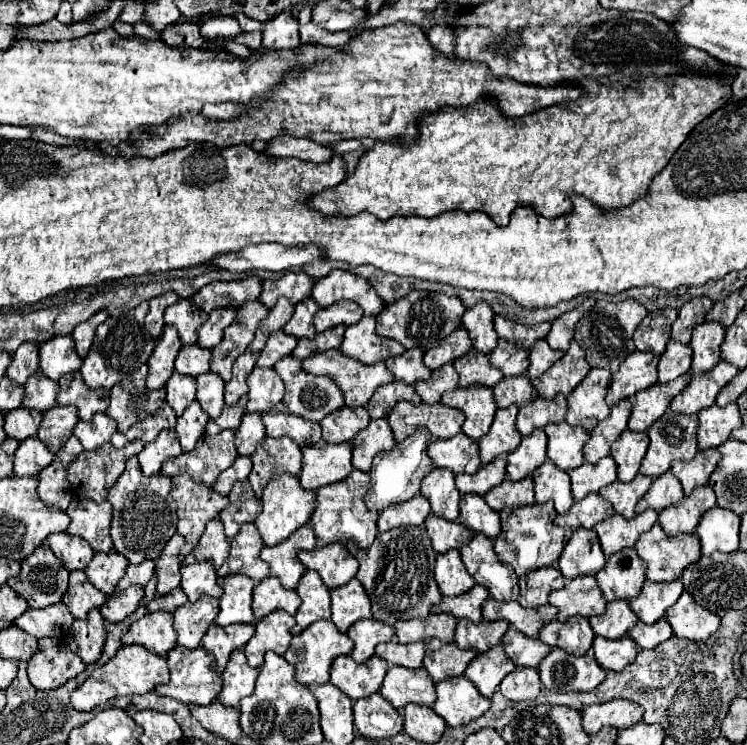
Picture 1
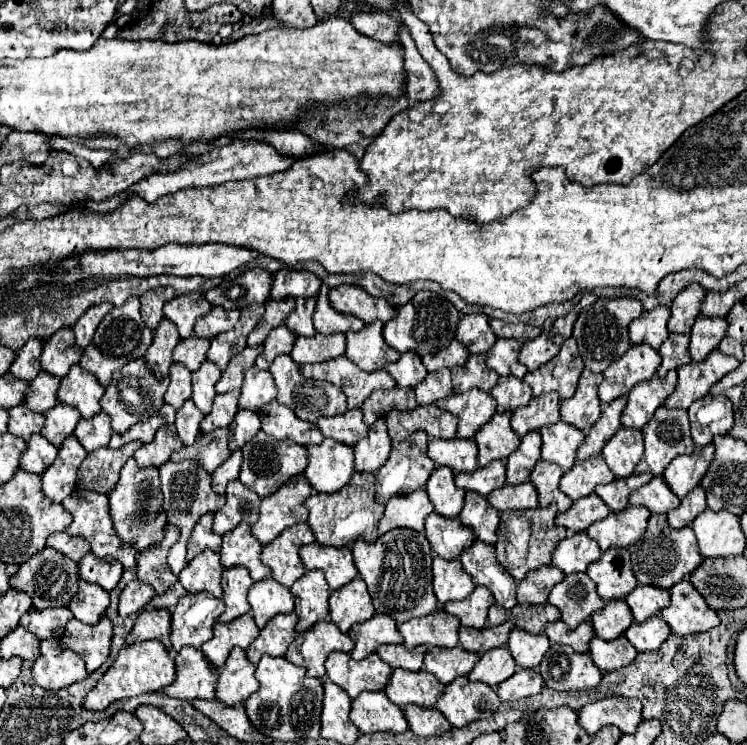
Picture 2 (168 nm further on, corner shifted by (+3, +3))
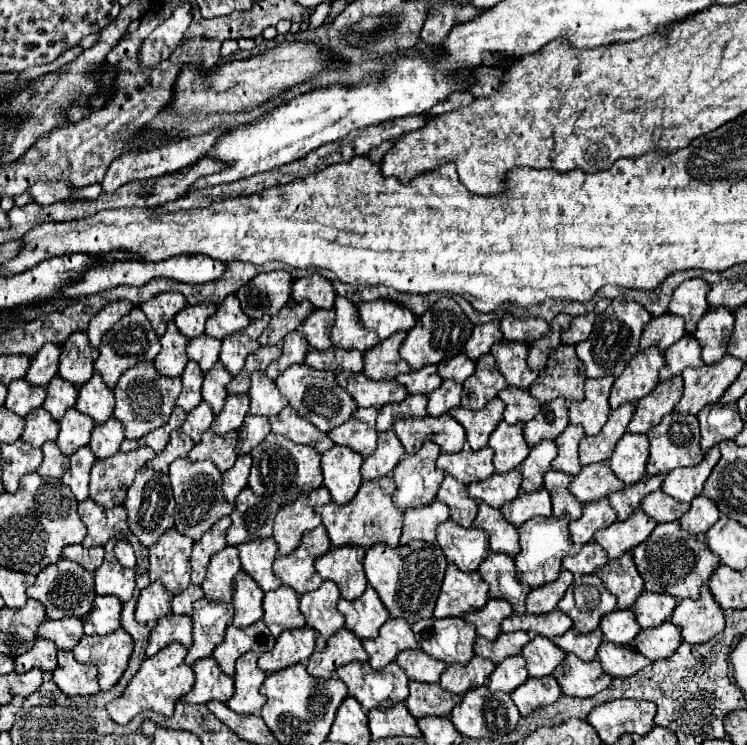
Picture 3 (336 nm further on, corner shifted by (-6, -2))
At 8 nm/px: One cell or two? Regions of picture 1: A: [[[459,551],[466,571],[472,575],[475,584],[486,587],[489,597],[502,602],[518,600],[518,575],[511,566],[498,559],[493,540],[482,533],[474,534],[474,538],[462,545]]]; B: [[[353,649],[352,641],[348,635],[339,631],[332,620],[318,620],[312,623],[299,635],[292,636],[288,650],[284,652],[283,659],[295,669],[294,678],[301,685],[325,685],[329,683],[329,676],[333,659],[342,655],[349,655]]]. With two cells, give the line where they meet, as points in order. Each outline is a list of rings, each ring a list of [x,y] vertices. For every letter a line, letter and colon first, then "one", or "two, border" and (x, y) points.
A: one
B: one

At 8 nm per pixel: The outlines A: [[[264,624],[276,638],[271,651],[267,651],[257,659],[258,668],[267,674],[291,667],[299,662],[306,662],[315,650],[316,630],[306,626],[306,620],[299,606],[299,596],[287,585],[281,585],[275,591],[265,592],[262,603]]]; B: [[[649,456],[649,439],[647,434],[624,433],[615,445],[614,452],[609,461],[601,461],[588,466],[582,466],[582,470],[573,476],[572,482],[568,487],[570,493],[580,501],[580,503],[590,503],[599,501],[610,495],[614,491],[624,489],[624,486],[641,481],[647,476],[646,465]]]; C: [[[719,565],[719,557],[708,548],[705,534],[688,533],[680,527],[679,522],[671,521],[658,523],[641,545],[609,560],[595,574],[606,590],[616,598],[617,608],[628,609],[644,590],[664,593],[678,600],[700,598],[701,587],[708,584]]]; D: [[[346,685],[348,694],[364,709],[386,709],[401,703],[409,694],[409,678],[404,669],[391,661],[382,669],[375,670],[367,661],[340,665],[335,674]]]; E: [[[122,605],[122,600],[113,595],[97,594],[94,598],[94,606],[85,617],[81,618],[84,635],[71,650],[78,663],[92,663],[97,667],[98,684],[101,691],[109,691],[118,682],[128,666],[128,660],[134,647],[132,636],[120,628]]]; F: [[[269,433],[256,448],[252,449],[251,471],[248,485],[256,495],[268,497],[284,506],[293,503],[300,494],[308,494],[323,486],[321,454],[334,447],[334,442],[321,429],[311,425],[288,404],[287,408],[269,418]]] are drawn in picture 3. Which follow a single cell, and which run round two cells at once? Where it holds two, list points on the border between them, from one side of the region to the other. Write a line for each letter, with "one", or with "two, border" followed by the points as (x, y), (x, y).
A: two, border (305, 626), (287, 628), (276, 638)
B: two, border (608, 461), (608, 466), (625, 485)
C: two, border (631, 552), (633, 563), (643, 580), (645, 589)
D: one
E: two, border (119, 628), (102, 635), (84, 634)
F: two, border (271, 433), (279, 433), (294, 442), (307, 444), (320, 454)

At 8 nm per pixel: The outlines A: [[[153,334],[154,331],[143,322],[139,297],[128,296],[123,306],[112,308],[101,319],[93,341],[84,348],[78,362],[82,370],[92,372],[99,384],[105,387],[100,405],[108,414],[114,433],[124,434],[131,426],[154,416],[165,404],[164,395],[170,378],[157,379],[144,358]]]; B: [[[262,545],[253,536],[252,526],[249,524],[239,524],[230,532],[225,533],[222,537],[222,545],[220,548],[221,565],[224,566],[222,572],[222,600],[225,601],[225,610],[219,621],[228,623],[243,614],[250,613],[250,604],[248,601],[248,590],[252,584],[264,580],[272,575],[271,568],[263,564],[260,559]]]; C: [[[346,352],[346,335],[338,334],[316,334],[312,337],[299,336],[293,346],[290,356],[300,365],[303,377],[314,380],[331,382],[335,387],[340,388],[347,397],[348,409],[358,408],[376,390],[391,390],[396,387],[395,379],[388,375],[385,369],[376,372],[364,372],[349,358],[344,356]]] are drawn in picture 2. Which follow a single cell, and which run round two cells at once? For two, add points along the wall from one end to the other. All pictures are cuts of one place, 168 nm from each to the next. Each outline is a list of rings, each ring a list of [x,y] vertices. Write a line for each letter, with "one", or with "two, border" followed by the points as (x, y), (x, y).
A: two, border (143, 357), (127, 361), (111, 375), (111, 380), (105, 387)
B: two, border (224, 569), (235, 565), (242, 565), (254, 582)
C: two, border (343, 356), (339, 355), (331, 359), (300, 365)

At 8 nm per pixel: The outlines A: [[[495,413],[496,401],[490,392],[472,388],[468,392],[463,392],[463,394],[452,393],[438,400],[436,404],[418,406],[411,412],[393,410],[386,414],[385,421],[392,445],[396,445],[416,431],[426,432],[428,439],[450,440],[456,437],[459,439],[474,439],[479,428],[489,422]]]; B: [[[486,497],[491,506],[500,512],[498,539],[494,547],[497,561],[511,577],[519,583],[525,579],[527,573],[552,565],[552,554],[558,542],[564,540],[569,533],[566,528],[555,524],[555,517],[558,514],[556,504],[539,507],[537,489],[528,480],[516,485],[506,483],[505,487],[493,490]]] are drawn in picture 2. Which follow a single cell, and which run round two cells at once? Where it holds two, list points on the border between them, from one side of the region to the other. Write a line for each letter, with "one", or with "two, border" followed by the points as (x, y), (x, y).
A: two, border (435, 405), (446, 409), (457, 419), (456, 436)
B: two, border (538, 507), (508, 509), (500, 513)

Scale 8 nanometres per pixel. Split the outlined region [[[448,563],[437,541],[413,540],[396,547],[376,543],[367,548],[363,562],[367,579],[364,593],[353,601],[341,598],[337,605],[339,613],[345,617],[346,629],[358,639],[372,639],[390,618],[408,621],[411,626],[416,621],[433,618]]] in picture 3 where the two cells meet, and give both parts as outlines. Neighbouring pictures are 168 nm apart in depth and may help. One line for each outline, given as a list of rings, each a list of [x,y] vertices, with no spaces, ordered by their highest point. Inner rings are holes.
[[[413,540],[396,547],[381,543],[372,545],[367,548],[363,569],[367,584],[378,593],[390,618],[408,621],[412,626],[416,621],[433,618],[448,563],[437,541]]]
[[[367,584],[364,593],[353,601],[339,599],[339,613],[345,617],[346,629],[358,639],[372,639],[378,636],[380,627],[390,620],[390,615],[382,600],[371,585]]]

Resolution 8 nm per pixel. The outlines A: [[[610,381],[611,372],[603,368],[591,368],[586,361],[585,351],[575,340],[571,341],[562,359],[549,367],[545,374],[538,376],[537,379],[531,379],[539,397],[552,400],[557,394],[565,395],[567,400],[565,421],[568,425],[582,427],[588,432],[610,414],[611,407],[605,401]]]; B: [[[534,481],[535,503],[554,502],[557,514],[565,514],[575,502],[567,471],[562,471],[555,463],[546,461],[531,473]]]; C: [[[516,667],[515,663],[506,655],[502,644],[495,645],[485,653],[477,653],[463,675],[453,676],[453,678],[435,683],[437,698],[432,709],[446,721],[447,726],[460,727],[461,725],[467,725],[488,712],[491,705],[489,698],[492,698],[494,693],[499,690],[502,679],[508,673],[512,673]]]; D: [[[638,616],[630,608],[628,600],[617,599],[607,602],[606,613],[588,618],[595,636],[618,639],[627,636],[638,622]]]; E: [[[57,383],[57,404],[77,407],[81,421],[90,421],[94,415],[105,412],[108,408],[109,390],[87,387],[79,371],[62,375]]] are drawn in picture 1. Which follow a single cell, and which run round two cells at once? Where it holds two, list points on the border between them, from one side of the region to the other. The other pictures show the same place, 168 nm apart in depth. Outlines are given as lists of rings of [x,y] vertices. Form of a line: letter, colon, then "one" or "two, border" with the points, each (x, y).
A: two, border (591, 368), (580, 382), (567, 396)
B: one
C: two, border (462, 675), (475, 687), (488, 698)
D: one
E: one

